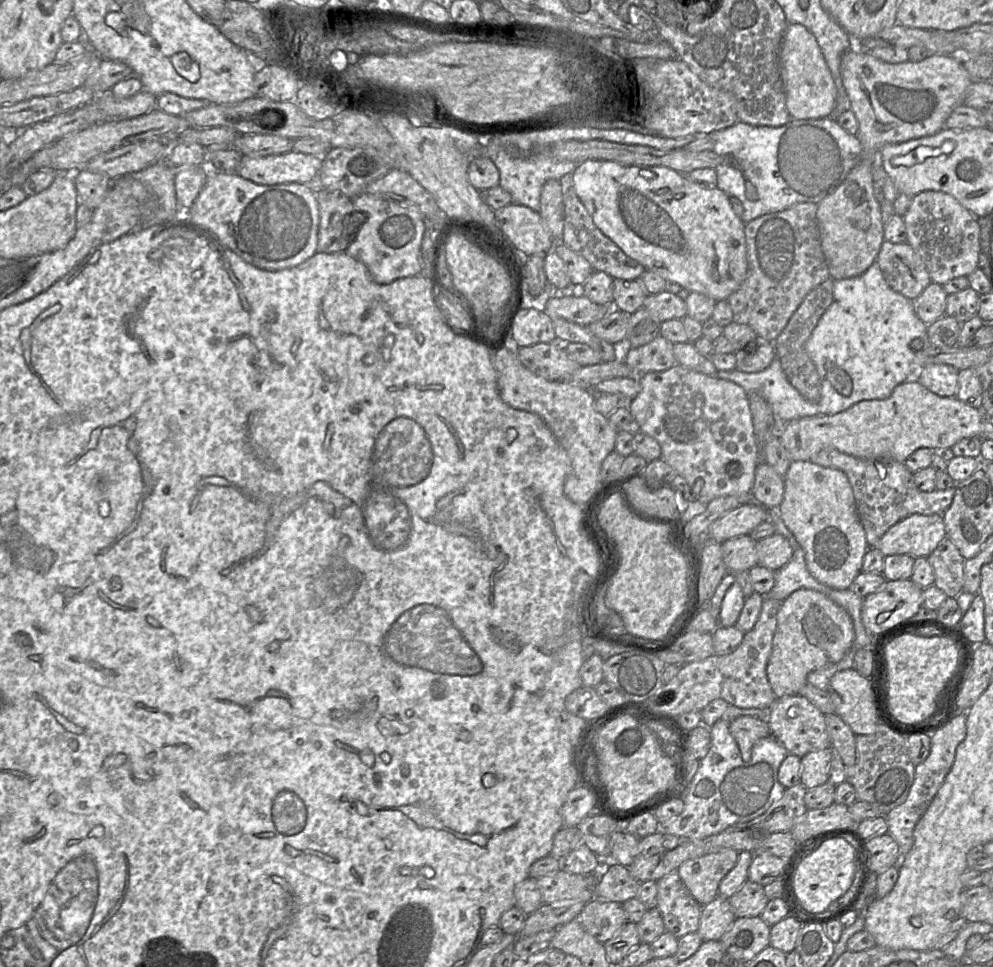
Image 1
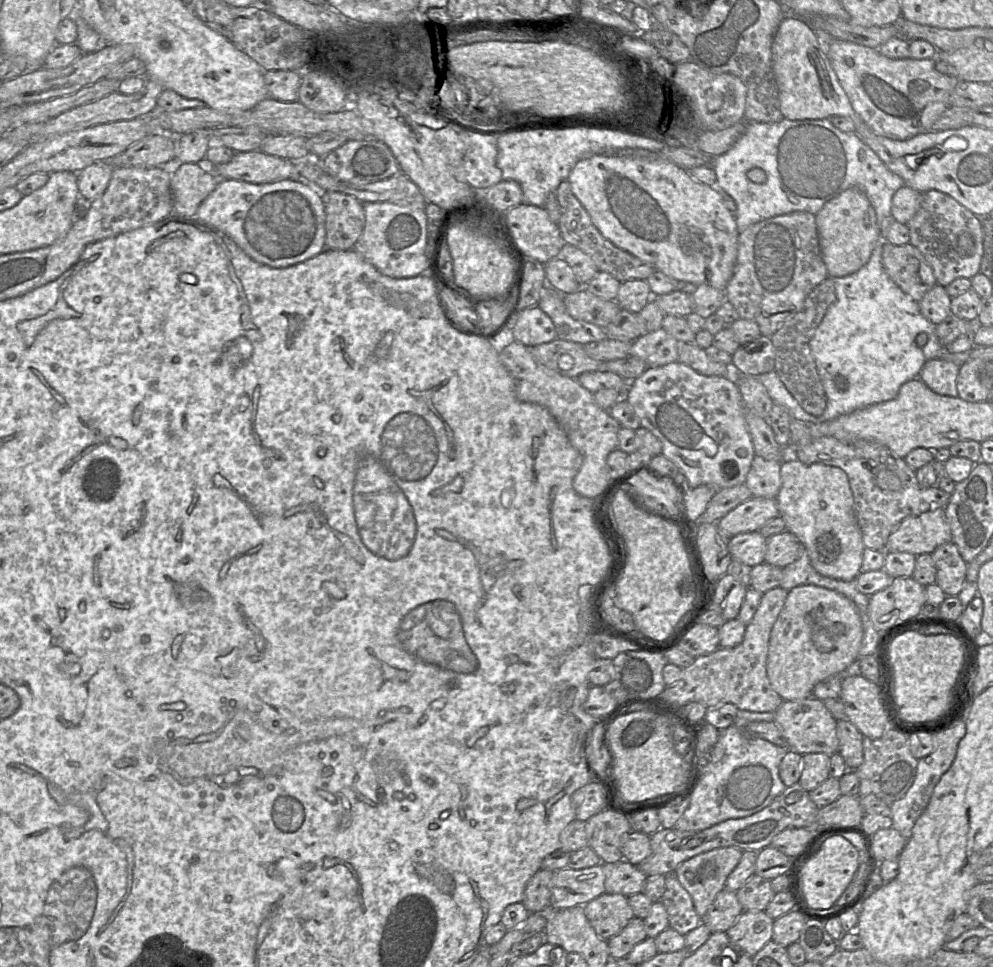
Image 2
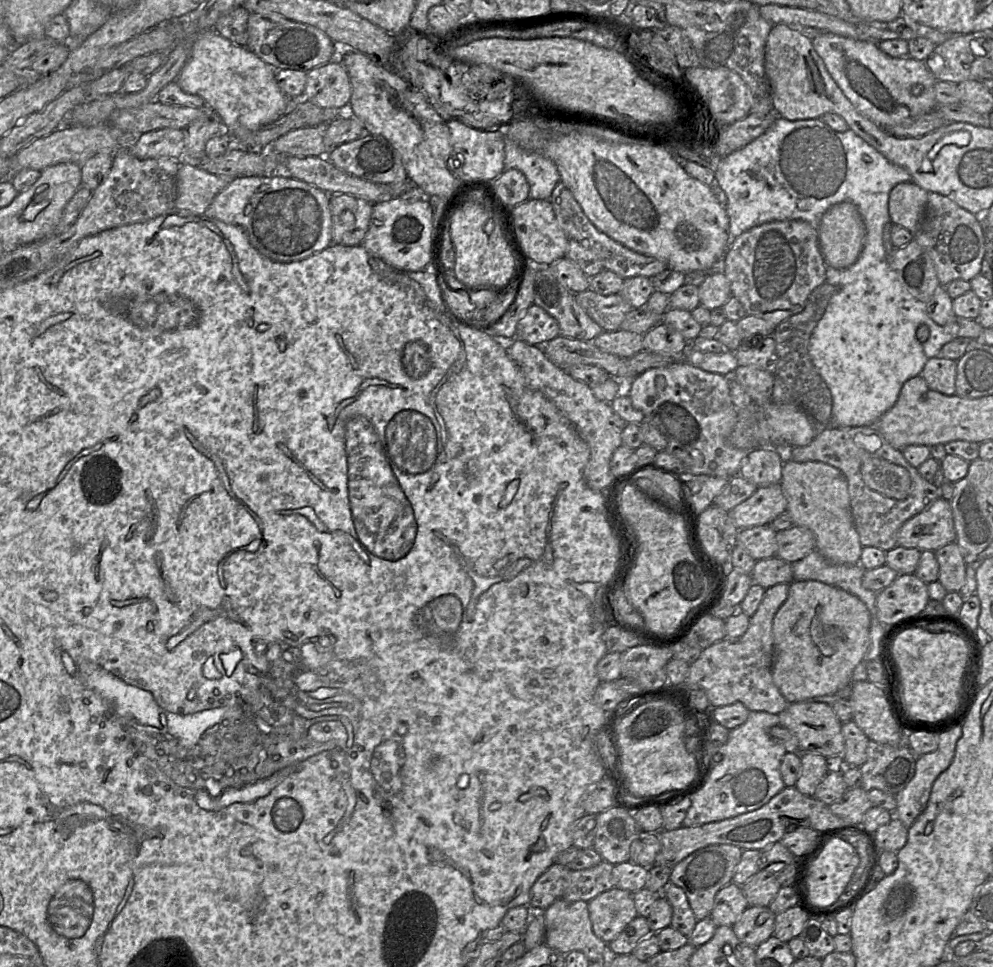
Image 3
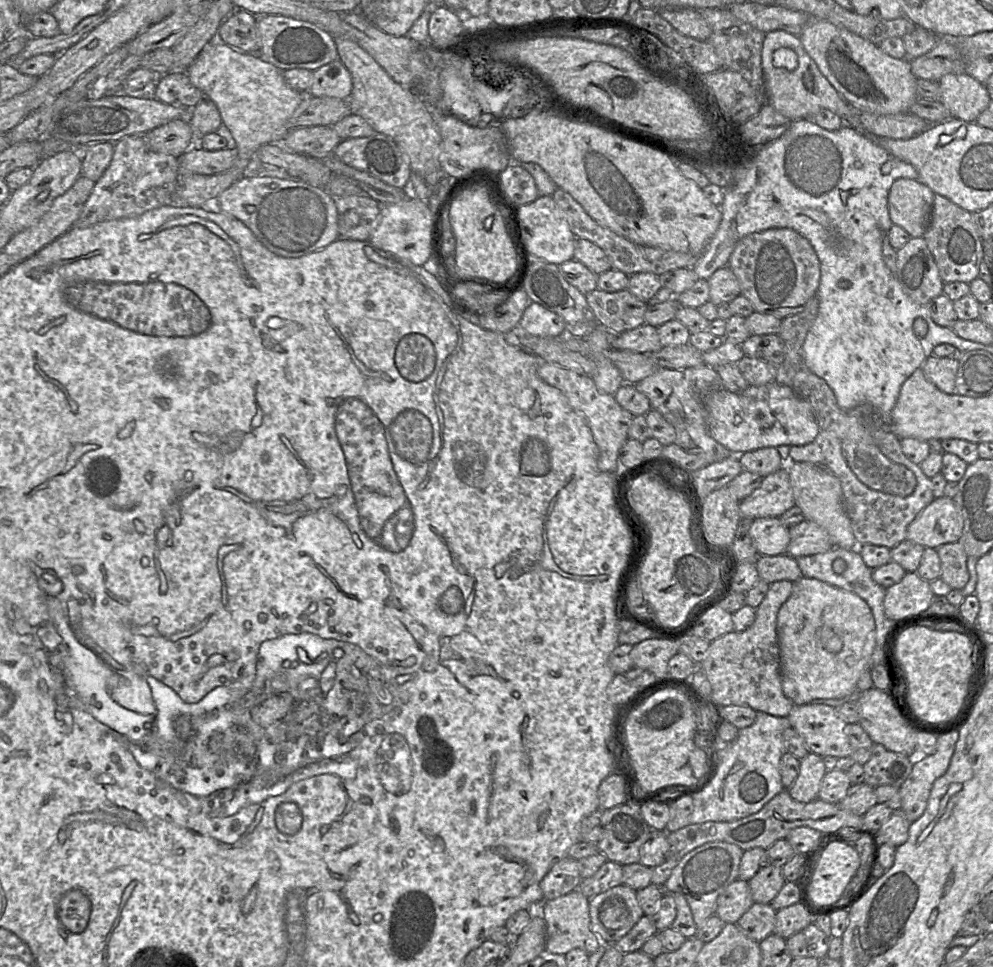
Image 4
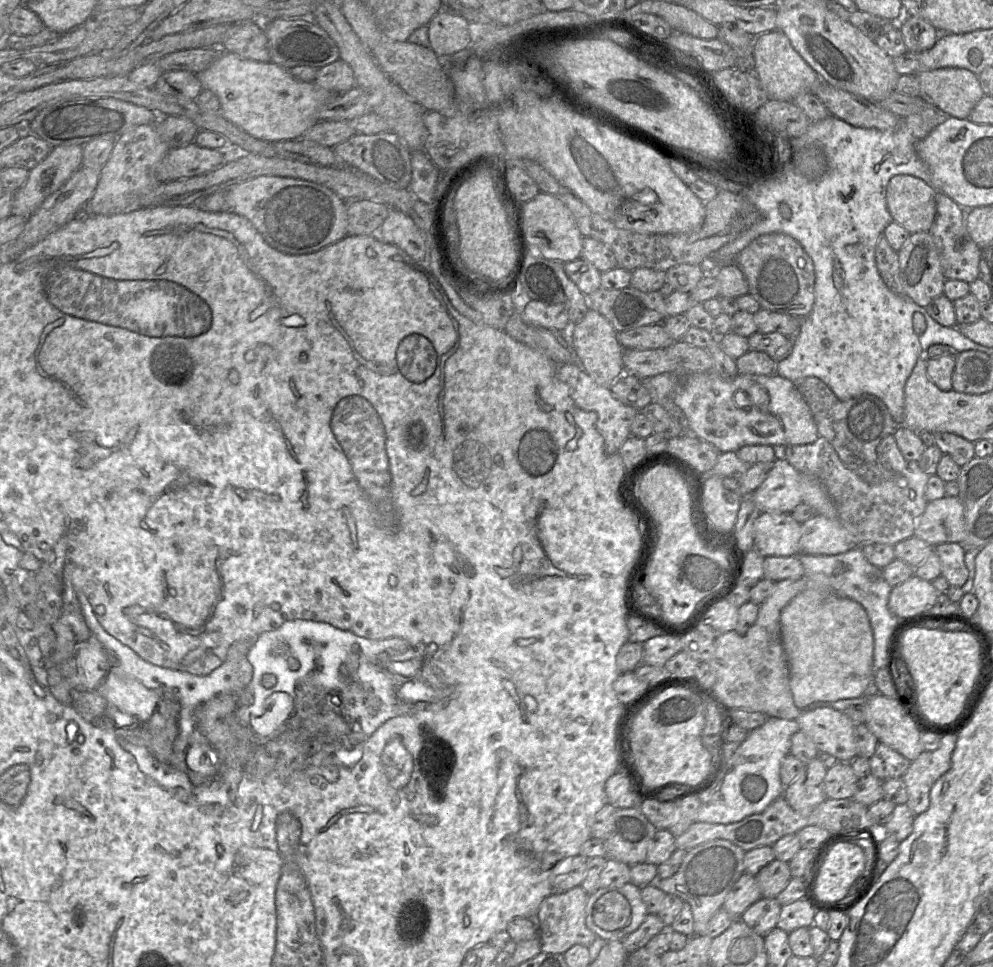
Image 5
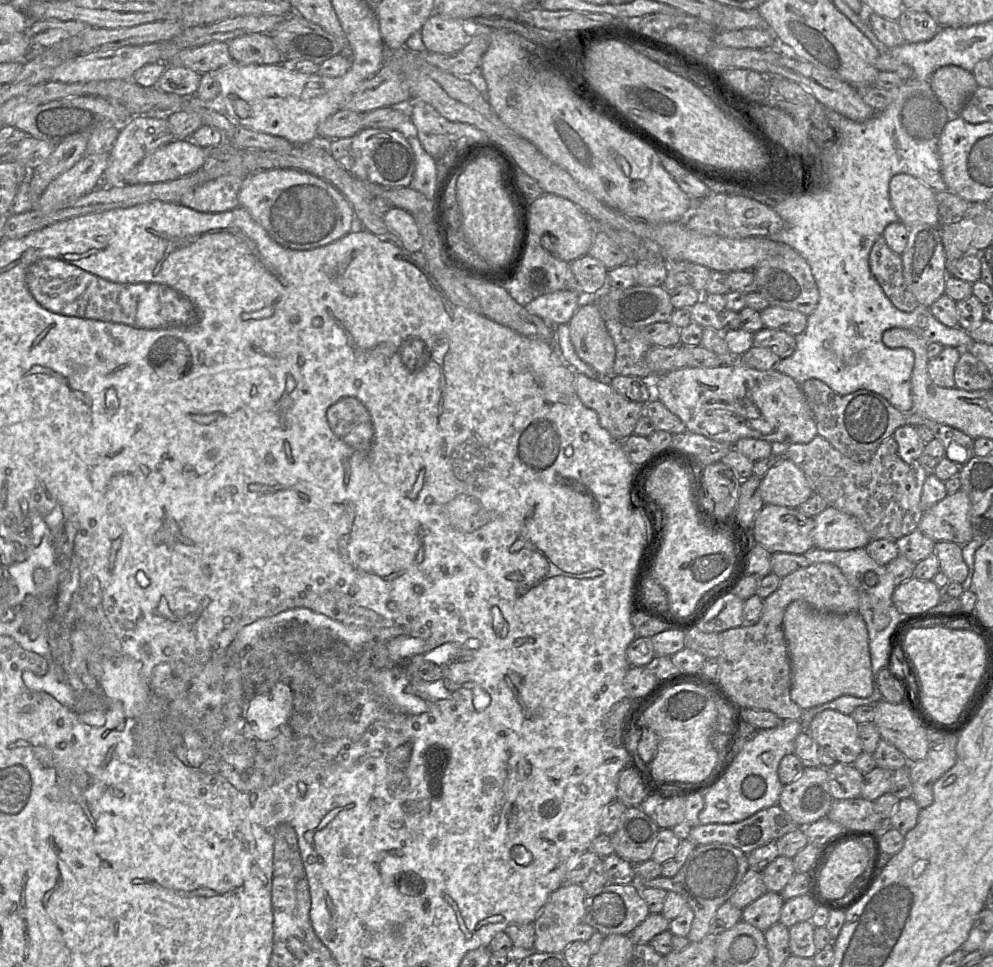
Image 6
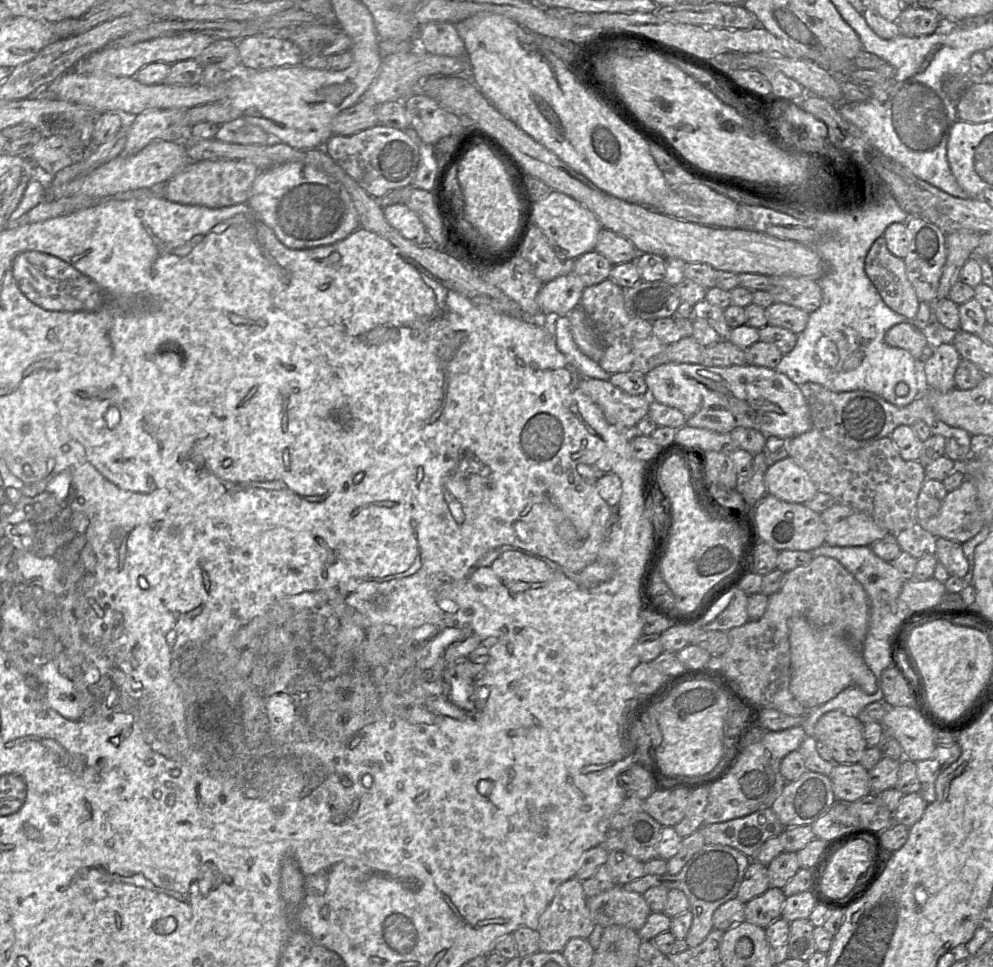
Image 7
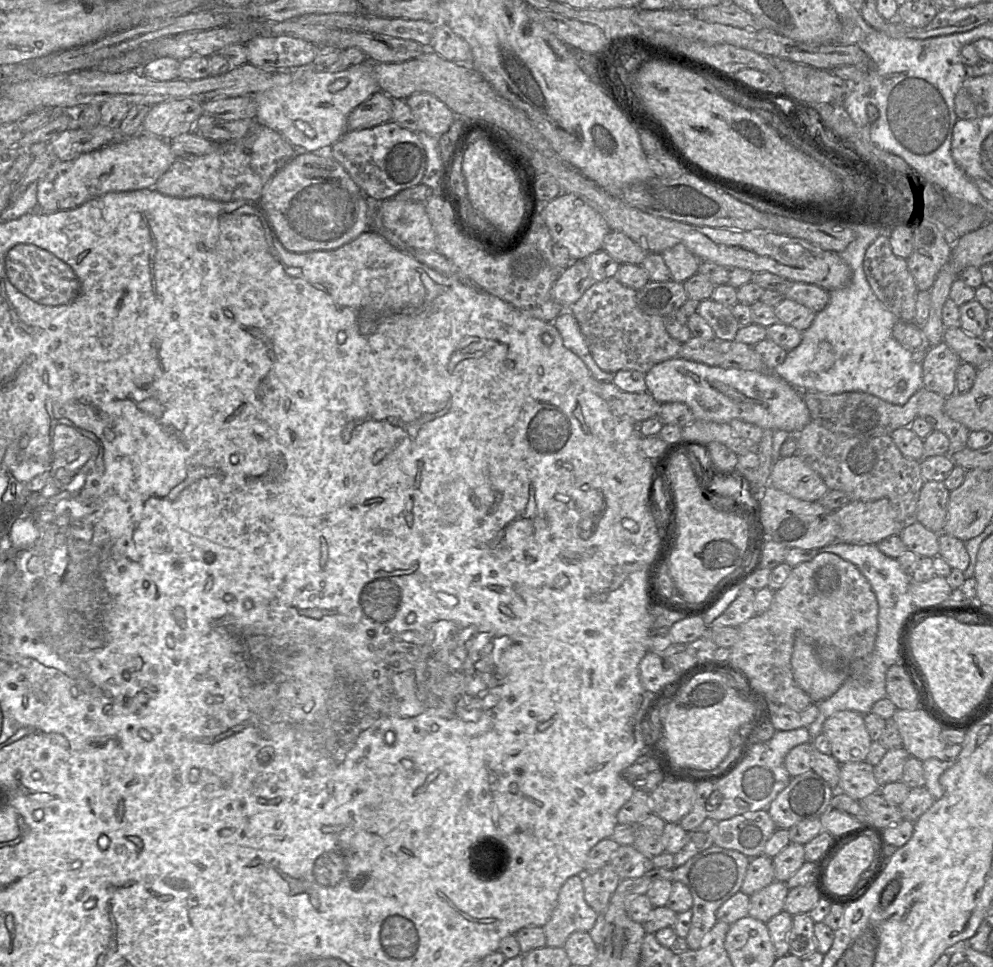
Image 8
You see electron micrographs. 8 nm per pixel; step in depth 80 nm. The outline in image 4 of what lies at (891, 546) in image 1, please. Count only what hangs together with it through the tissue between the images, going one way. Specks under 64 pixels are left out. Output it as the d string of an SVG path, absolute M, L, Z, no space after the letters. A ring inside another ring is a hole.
M935 498L909 525L906 539L925 548L938 547L960 541L963 520L954 499Z

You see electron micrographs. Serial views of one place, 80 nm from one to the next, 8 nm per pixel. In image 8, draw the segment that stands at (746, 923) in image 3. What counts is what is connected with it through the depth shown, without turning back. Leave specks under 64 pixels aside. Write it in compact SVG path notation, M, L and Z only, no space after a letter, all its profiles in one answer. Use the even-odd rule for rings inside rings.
M773 881L750 896L749 916L767 923L784 910L789 888L786 882Z

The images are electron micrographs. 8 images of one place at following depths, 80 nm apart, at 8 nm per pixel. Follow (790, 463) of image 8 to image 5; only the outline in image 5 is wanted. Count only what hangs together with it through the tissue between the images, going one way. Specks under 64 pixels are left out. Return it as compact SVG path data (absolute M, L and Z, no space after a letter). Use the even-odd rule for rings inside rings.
M776 459L762 484L752 494L760 512L791 513L802 502L800 472L787 459Z

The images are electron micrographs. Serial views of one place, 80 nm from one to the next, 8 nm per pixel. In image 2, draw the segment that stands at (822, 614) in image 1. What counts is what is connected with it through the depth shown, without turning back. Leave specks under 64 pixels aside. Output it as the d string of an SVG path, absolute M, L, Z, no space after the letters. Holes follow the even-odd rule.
M812 584L792 588L770 634L767 676L772 689L783 701L811 697L819 682L844 671L858 659L862 640L861 617L849 598Z

